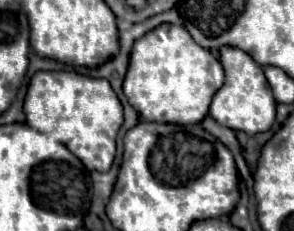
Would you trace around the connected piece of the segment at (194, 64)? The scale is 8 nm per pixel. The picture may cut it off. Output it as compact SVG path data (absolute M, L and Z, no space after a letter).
M162 24L134 42L130 66L124 78L124 94L134 110L146 122L198 124L212 102L212 96L224 84L222 64L202 46L198 46L186 28Z

